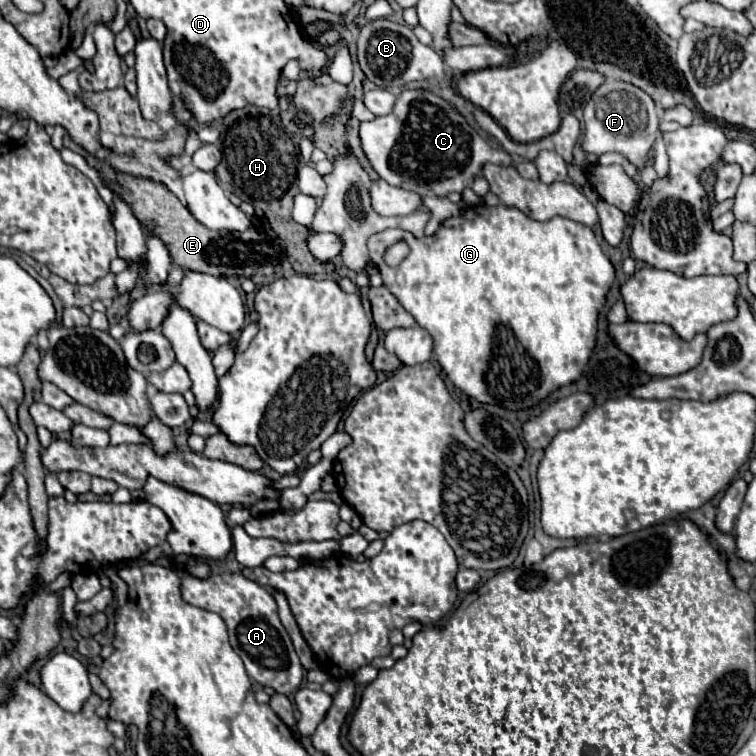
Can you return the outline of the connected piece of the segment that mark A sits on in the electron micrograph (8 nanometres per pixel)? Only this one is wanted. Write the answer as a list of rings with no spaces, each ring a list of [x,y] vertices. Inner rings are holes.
[[[214,574],[208,580],[186,576],[182,580],[182,598],[192,606],[222,616],[222,620],[228,626],[230,644],[236,650],[236,654],[242,658],[246,672],[254,682],[262,686],[270,686],[276,692],[294,692],[296,688],[300,688],[304,678],[304,668],[294,652],[290,636],[280,624],[276,612],[276,600],[272,592],[244,578],[242,574],[220,574],[220,576]]]

